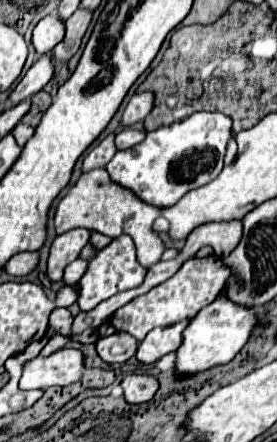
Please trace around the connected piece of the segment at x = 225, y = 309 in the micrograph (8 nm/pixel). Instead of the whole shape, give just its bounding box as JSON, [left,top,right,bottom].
[174,295,256,375]

